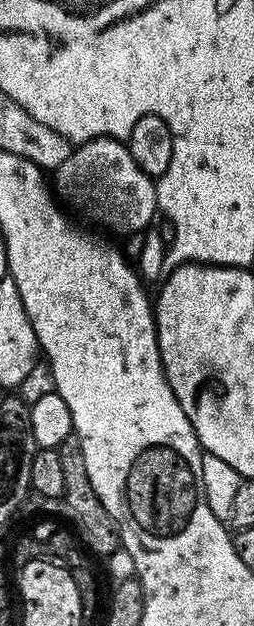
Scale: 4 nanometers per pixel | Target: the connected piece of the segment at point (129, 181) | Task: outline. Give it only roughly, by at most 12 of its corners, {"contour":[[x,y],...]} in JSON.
{"contour":[[127,143],[75,145],[53,171],[67,207],[119,236],[159,213]]}

